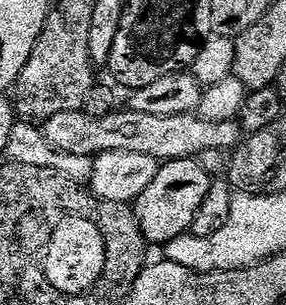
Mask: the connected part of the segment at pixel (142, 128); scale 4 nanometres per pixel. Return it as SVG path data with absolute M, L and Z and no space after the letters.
M129 107L103 117L94 117L85 111L64 111L45 121L44 132L48 143L52 143L56 151L64 151L64 155L95 158L104 151L137 151L139 155L152 155L160 163L198 159L201 153L222 153L225 149L233 151L244 140L237 120L212 123L194 113L140 115Z

